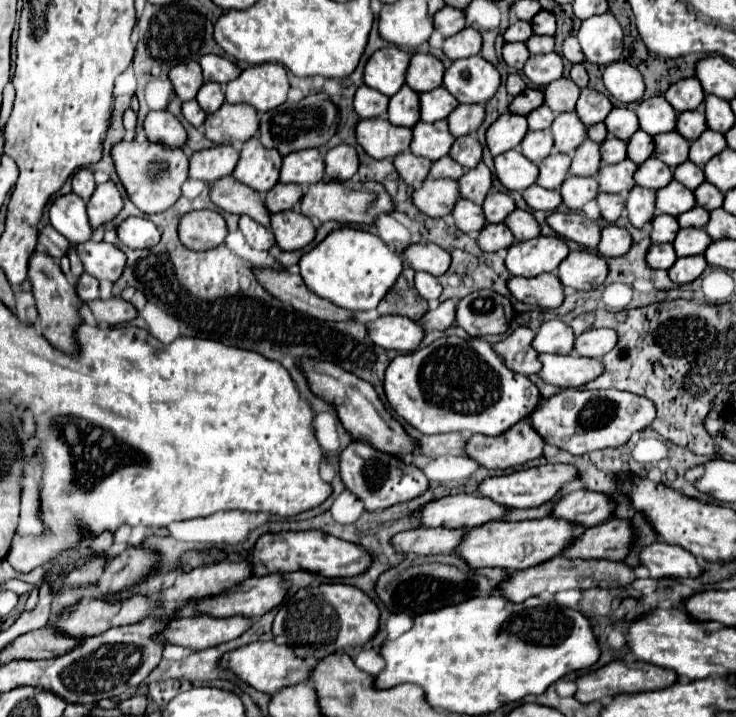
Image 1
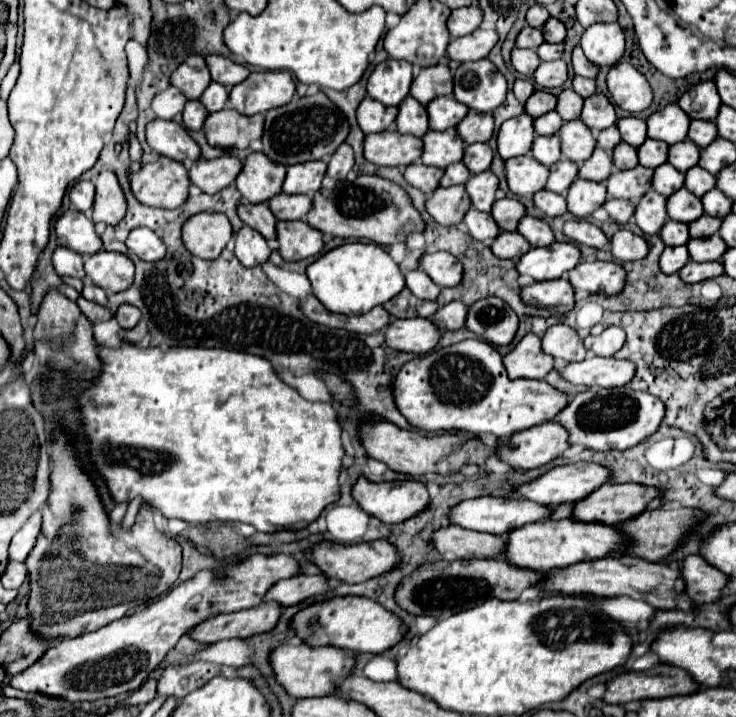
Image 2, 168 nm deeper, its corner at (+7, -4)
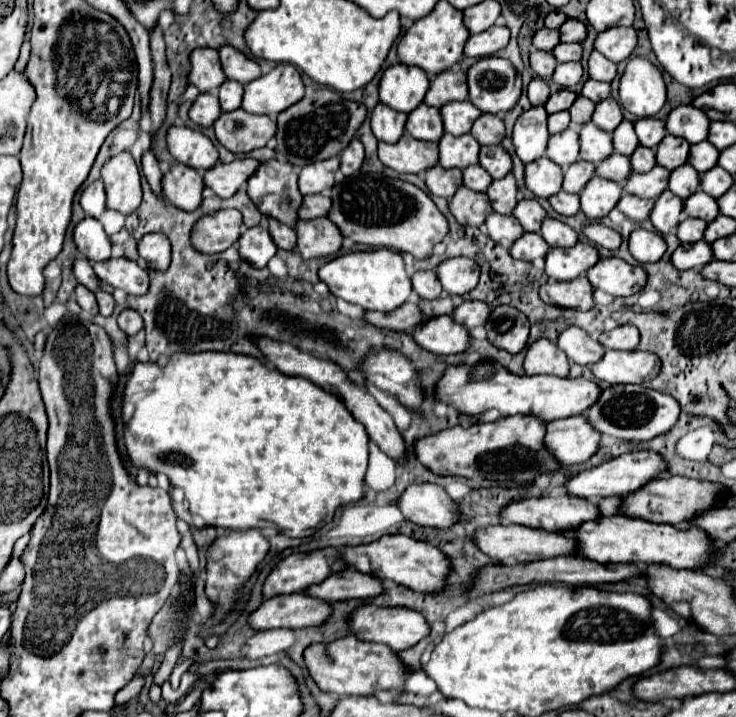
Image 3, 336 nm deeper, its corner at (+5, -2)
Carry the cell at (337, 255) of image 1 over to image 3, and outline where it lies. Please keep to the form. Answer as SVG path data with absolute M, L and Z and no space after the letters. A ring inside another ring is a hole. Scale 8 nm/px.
M375 249L375 251L359 251L341 255L319 269L321 281L325 281L335 297L343 297L349 303L361 305L367 311L393 311L403 305L413 289L411 279L405 273L403 257L389 249Z

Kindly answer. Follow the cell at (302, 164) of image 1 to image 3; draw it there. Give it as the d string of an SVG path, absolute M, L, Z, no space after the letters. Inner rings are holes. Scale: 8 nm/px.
M331 157L327 161L317 161L301 169L299 173L299 189L303 195L323 193L335 185L335 171L339 169L339 157Z

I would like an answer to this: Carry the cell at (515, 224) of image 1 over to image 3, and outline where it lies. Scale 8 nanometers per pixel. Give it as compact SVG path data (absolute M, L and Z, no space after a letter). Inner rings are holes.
M547 217L547 221L543 221L541 227L541 235L543 239L547 239L547 243L551 247L573 247L579 243L579 235L575 229L571 229L569 225Z

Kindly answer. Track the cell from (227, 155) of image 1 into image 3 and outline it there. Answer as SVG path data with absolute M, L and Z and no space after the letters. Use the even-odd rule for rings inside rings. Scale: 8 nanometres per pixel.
M235 159L233 163L217 163L213 169L205 173L205 185L211 187L219 197L233 197L239 187L247 183L247 179L257 171L259 161L255 159Z

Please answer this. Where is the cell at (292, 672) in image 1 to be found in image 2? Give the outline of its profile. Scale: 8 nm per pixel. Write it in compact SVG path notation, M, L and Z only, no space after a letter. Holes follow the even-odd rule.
M281 645L269 655L271 669L275 673L275 681L291 695L291 697L321 697L335 691L335 681L343 679L351 673L353 655L345 655L343 649L335 647L319 647L311 649L305 645Z

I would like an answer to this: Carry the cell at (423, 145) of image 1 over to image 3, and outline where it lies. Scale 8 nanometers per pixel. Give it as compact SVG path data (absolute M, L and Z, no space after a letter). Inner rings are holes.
M445 133L443 139L439 141L439 163L445 169L459 167L465 169L469 165L479 163L479 149L481 145L475 141L473 135L449 135Z

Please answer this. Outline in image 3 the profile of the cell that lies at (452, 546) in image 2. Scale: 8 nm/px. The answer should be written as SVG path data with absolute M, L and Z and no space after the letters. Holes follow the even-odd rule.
M505 523L505 525L497 525L497 527L493 525L491 529L483 529L483 533L475 533L475 543L489 557L499 559L501 563L513 563L513 565L527 565L531 561L541 561L541 559L575 553L575 539L571 539L563 533L531 529L531 527L523 527L517 523Z

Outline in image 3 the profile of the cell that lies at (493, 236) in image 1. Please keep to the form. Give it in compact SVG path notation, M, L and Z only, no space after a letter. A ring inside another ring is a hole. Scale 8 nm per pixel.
M525 233L519 241L513 243L511 257L523 259L523 261L533 261L537 257L545 257L547 251L551 251L551 247L539 233Z

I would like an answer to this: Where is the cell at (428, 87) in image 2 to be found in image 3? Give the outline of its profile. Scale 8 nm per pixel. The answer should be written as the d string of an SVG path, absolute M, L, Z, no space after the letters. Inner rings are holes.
M443 71L431 81L431 89L427 91L425 103L441 109L449 101L465 101L467 99L467 77L463 71Z

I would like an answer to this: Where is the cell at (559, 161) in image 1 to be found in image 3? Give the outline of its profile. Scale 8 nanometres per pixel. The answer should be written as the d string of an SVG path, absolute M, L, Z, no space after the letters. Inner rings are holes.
M577 161L565 171L563 191L567 193L581 193L589 179L595 175L595 165L589 161Z

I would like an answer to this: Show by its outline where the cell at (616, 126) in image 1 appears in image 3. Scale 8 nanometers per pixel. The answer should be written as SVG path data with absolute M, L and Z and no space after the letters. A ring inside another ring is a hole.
M651 117L651 119L639 119L635 123L635 133L637 133L641 145L657 147L663 141L663 137L667 135L667 129L665 129L663 121Z

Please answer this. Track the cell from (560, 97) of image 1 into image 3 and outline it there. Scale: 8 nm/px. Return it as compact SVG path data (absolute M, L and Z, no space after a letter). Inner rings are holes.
M577 97L575 105L569 109L571 121L573 121L575 125L583 125L583 123L591 121L593 111L595 111L595 103L593 103L593 101L587 101L587 97Z

